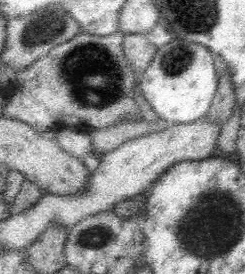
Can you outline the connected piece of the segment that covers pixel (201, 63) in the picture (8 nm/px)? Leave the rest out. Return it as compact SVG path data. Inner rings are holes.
M174 39L157 49L152 62L140 74L141 93L158 119L172 124L187 124L204 118L217 92L218 79L214 56L198 43Z

